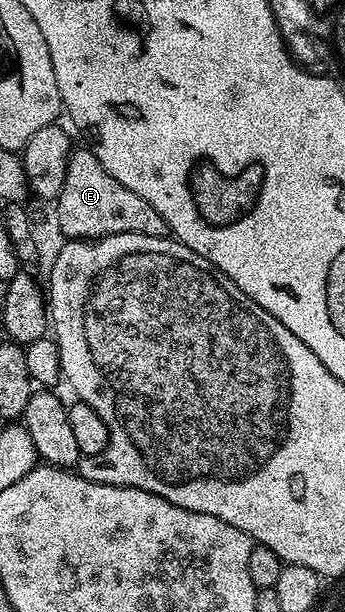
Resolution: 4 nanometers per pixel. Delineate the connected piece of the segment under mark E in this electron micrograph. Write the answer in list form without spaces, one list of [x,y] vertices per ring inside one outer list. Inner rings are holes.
[[[87,147],[72,148],[65,183],[57,198],[58,205],[59,229],[67,239],[96,242],[101,237],[118,233],[140,233],[150,237],[166,237],[169,233],[165,219],[153,211],[151,204],[141,199],[141,195],[129,191],[125,183],[117,183]]]

